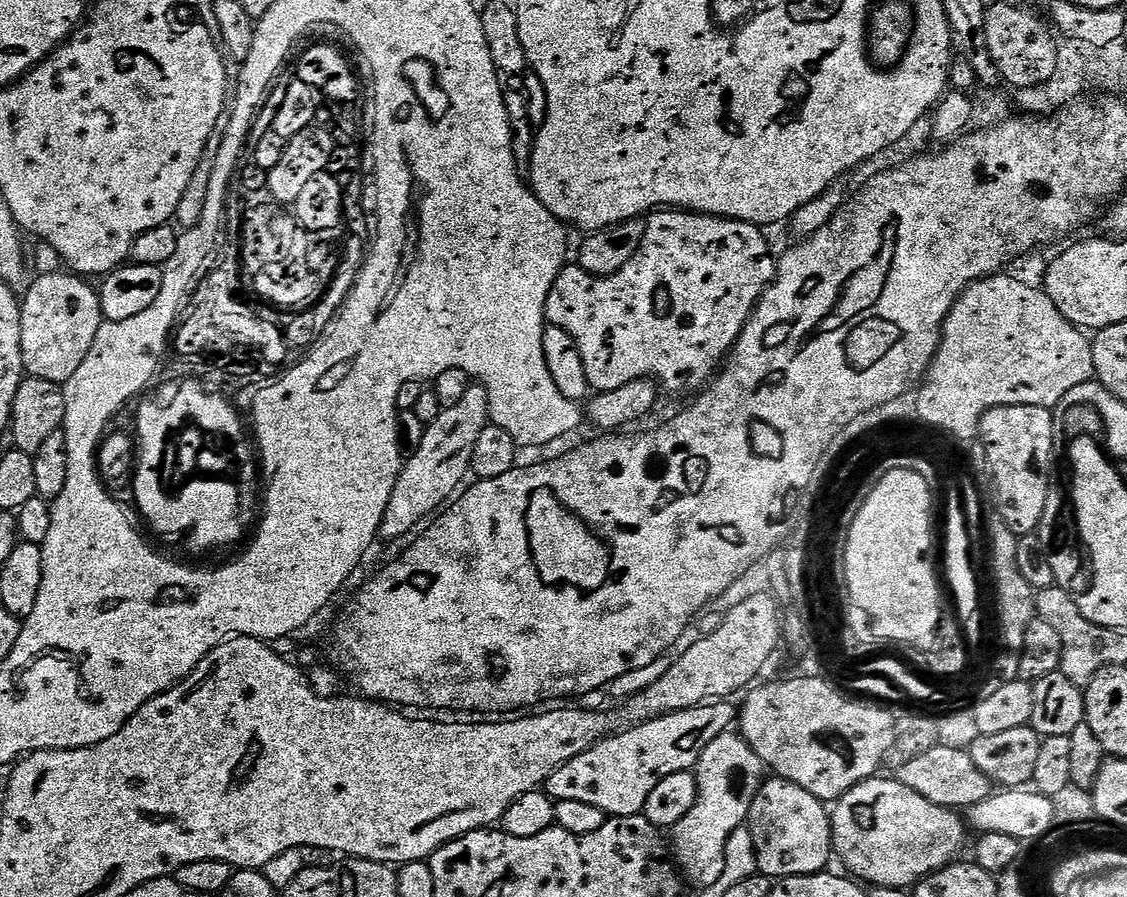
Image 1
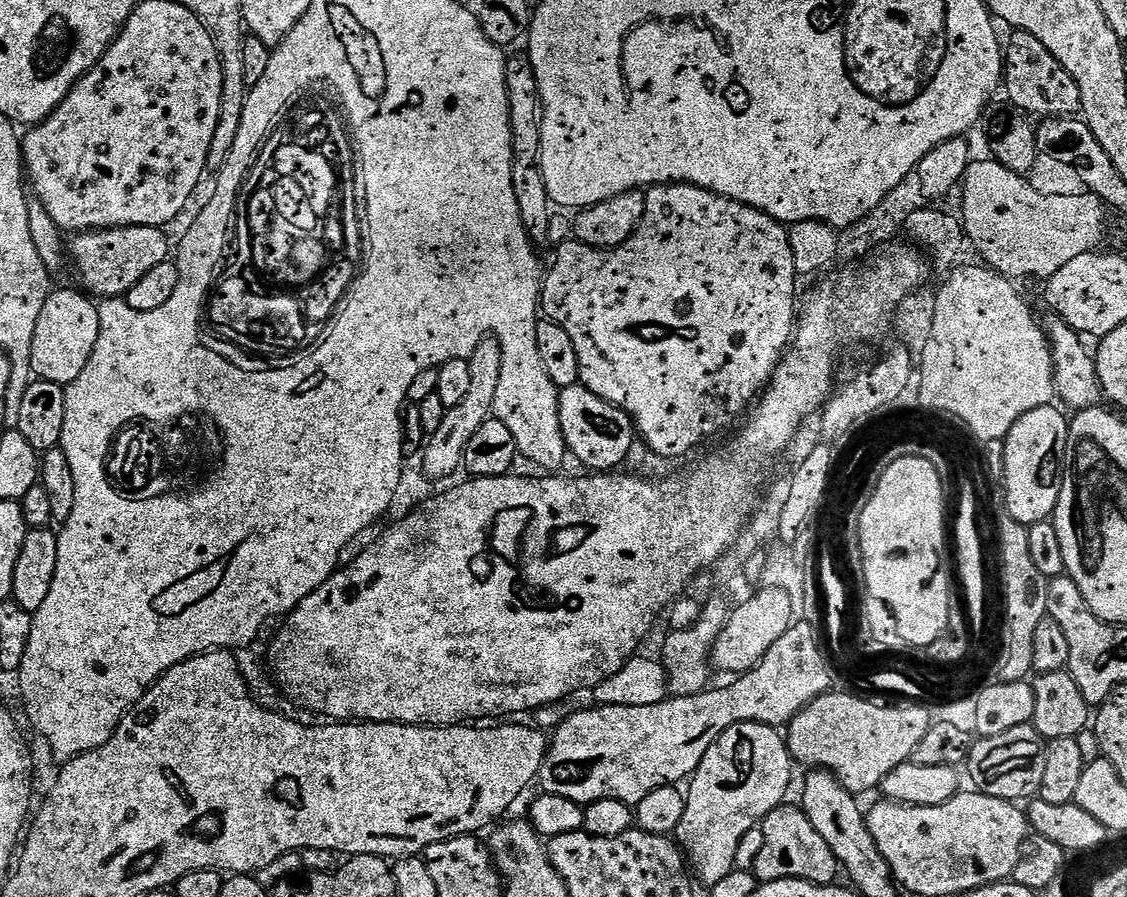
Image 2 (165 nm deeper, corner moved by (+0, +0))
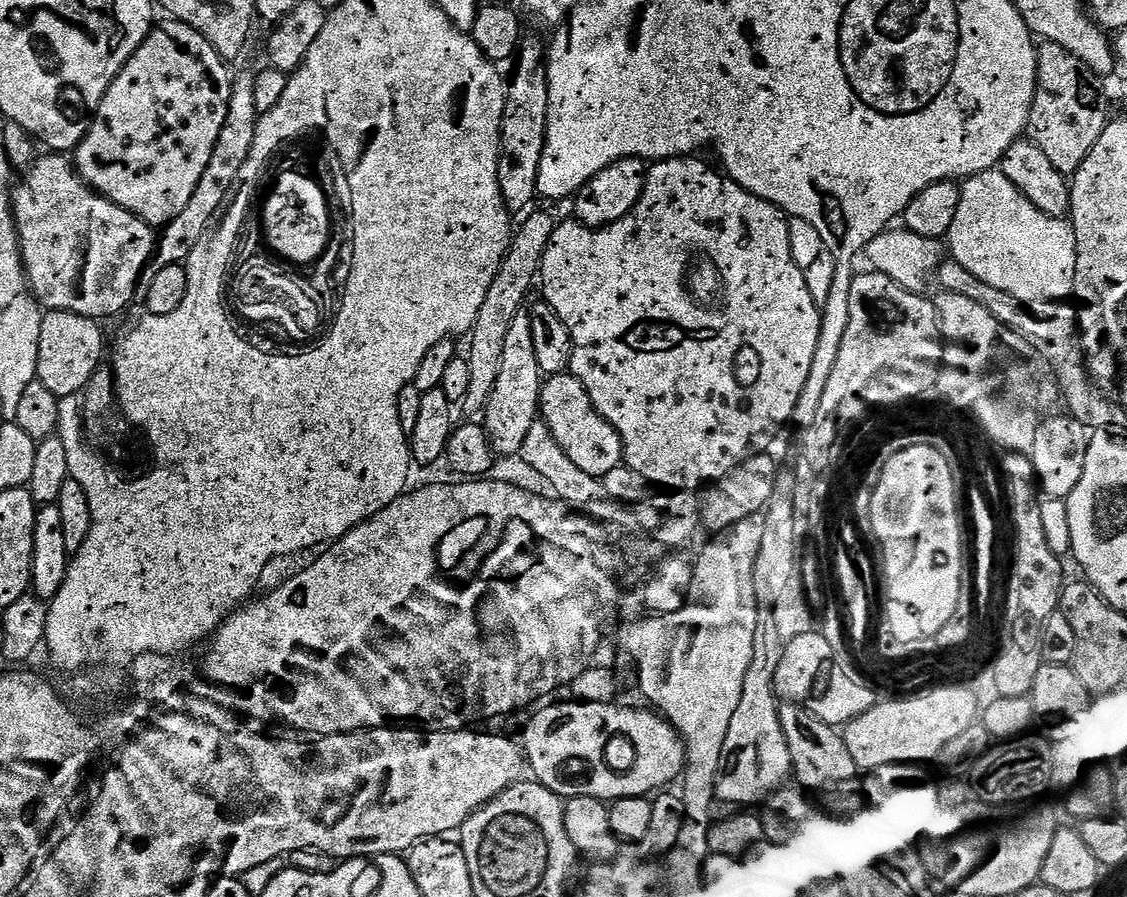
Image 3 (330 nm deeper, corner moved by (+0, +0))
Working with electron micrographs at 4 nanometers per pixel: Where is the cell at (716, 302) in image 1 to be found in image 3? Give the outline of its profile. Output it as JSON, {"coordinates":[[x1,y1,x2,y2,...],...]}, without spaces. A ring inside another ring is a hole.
{"coordinates":[[695,155,675,156,673,160,657,160,649,167,648,181,642,190,642,198,634,206,634,210,630,210,630,214,626,214,626,218,622,218,618,222,614,222,605,228,587,228,575,218,569,218,568,221,557,223,554,234,550,238,550,242,546,246,546,254,540,263,539,283,544,283,543,303,550,305,558,314,558,318,562,318,562,322,566,322,566,330,570,330,570,338,572,339,572,362,570,365,571,375,577,376,582,382,582,386,590,394,592,405,598,410,598,414,602,414,602,418,606,418,606,422,610,422,610,426,614,426,614,430,618,430,618,434,624,443,623,463,632,471,637,471,643,478,649,480,652,486,661,484,664,490,696,490,701,486,707,486,715,481,723,480,726,476,731,476,733,472,739,469,741,464,746,463,752,456,759,456,767,453,768,448,772,444,772,439,780,432,780,427,784,423,788,424,794,414,794,408,798,405,799,395,802,394,803,387,806,386,806,380,810,378,811,363,814,362,815,350,818,347,819,330,821,321,821,309,816,306,814,298,810,296,810,292,806,286,806,278,804,277,804,269,799,268,794,262,794,254,790,254,790,230,788,229,788,220,785,213,775,208,770,202,766,202,762,198,758,198,754,194,750,194,742,186,735,184,729,176,723,171,711,168,704,160,696,160]]}

